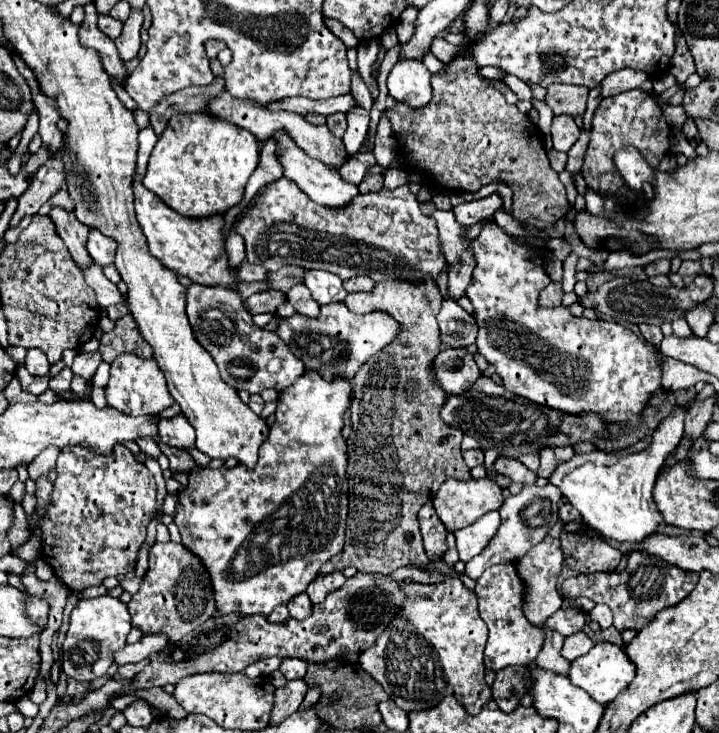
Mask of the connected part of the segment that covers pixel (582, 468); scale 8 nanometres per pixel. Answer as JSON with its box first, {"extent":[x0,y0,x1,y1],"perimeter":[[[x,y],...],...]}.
{"extent":[549,410,685,544],"perimeter":[[[673,410],[655,430],[651,446],[639,454],[625,458],[615,458],[603,450],[575,454],[573,460],[561,464],[549,480],[551,484],[557,484],[563,496],[581,512],[583,522],[595,528],[599,534],[617,542],[639,544],[641,540],[659,534],[659,526],[663,524],[663,516],[657,512],[653,500],[653,488],[669,452],[675,450],[683,438],[683,418],[685,412]]]}

